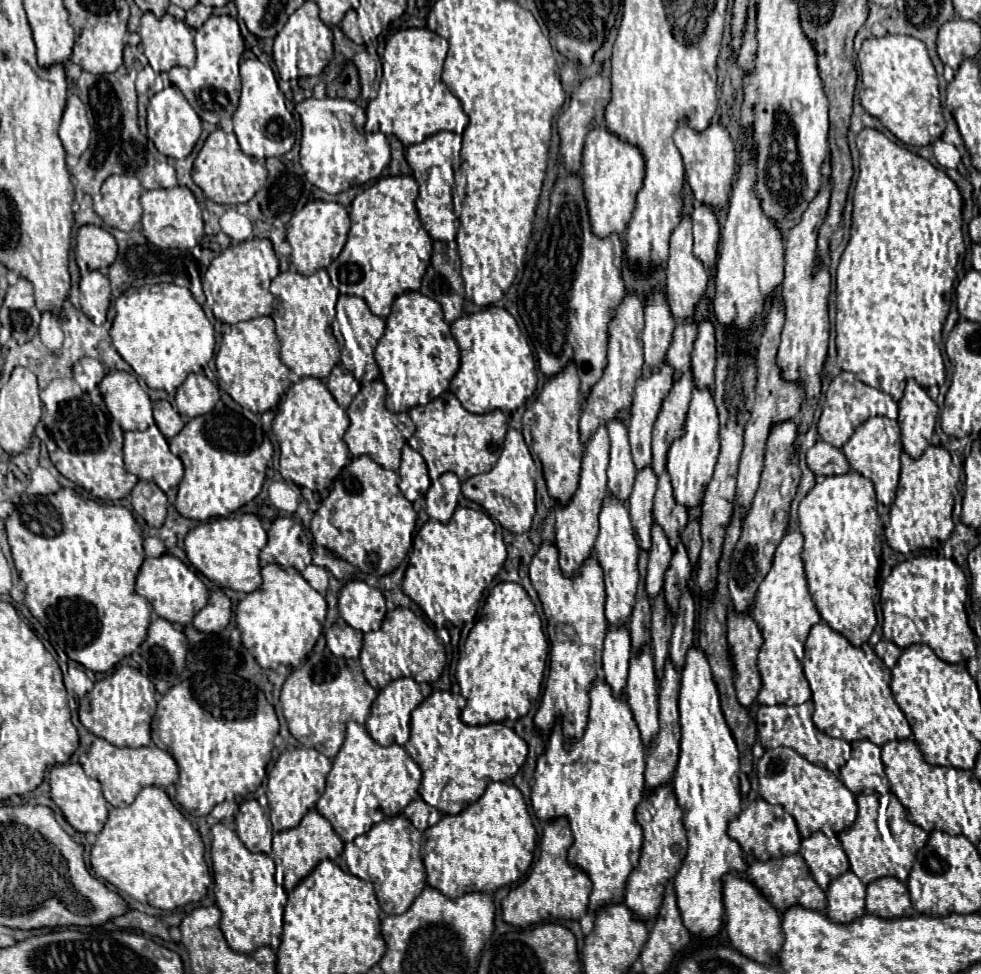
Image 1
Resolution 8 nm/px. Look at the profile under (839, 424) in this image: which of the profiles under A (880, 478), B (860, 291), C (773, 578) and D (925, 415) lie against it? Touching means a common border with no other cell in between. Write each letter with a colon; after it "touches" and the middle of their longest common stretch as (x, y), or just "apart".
A: touches (864, 421)
B: touches (869, 385)
C: apart
D: touches (897, 410)

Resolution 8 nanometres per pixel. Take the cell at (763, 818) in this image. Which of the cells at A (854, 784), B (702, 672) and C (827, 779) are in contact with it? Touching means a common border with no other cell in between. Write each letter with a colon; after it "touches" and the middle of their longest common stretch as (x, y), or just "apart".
A: apart
B: touches (735, 839)
C: touches (785, 811)

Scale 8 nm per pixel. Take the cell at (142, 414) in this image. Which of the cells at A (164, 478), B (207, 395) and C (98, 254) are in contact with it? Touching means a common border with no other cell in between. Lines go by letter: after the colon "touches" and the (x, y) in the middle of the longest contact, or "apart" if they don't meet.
A: touches (139, 430)
B: apart
C: apart

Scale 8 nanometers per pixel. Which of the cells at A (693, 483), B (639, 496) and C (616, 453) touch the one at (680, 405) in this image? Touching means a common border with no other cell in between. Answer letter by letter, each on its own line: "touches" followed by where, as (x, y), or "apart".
A: touches (681, 430)
B: touches (654, 470)
C: apart

